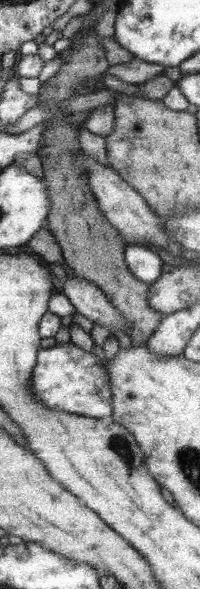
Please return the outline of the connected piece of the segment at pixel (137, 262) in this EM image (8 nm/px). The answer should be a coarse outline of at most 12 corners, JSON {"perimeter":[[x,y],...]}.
{"perimeter":[[125,247],[134,276],[153,284],[164,273],[164,261],[150,248]]}

